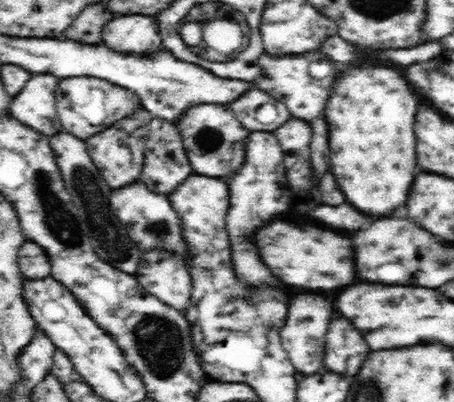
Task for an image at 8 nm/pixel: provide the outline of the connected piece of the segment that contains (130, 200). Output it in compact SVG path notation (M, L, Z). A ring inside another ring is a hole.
M139 180L112 191L109 209L125 225L129 238L137 244L141 252L167 249L167 252L183 256L186 266L188 248L183 241L182 228L179 227L179 216L175 213L175 208L171 207L170 197L167 194L151 191L151 188L147 188L147 184Z

